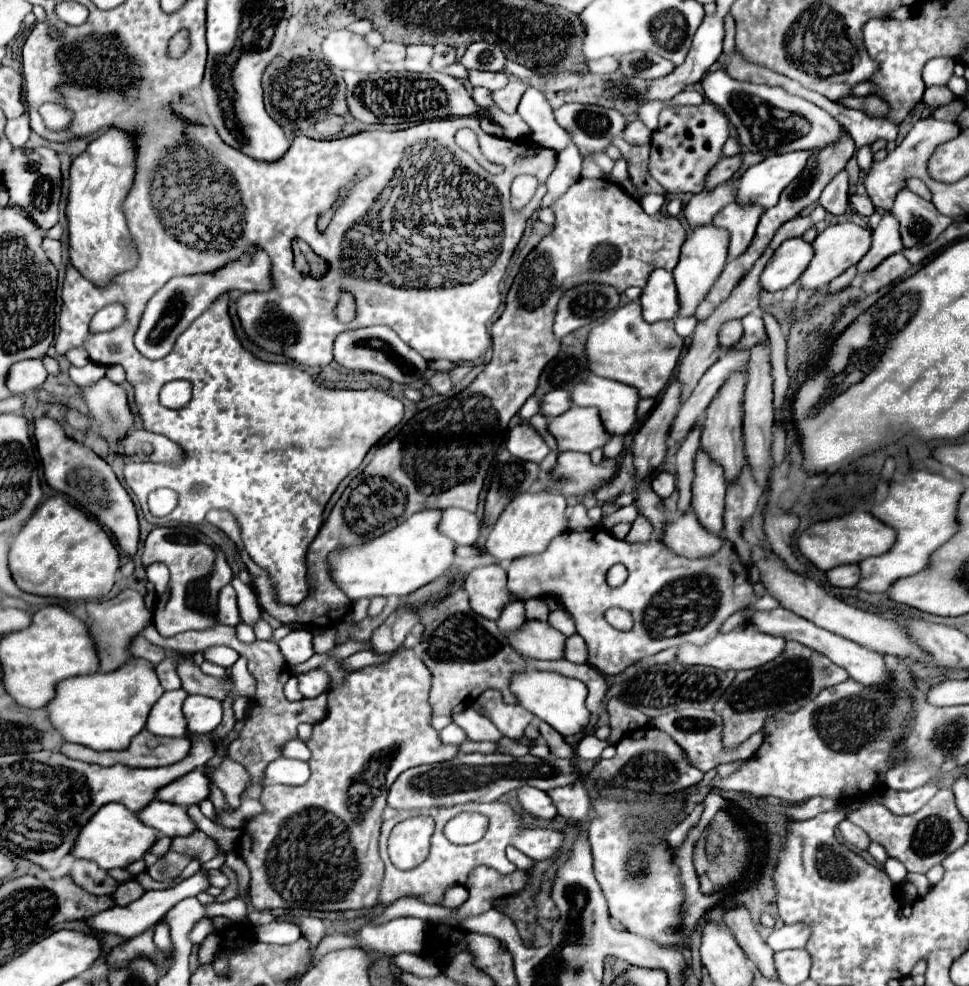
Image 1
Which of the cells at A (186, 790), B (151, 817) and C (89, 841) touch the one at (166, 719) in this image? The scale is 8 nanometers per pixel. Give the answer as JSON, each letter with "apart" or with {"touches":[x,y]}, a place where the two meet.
{"A":"apart","B":"apart","C":"apart"}

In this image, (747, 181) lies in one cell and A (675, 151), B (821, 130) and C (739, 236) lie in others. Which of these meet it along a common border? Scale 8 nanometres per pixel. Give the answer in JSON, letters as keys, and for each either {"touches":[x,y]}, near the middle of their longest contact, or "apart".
{"A":"apart","B":{"touches":[789,151]},"C":{"touches":[750,203]}}

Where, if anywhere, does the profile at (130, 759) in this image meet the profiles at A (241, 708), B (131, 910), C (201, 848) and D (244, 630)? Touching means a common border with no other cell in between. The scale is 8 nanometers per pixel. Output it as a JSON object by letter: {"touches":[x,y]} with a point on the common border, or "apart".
{"A":"apart","B":"apart","C":"apart","D":"apart"}

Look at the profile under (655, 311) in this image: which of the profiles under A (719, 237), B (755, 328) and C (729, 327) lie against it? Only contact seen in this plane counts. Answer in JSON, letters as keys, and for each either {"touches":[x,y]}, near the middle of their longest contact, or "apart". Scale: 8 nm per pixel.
{"A":{"touches":[677,292]},"B":"apart","C":"apart"}

